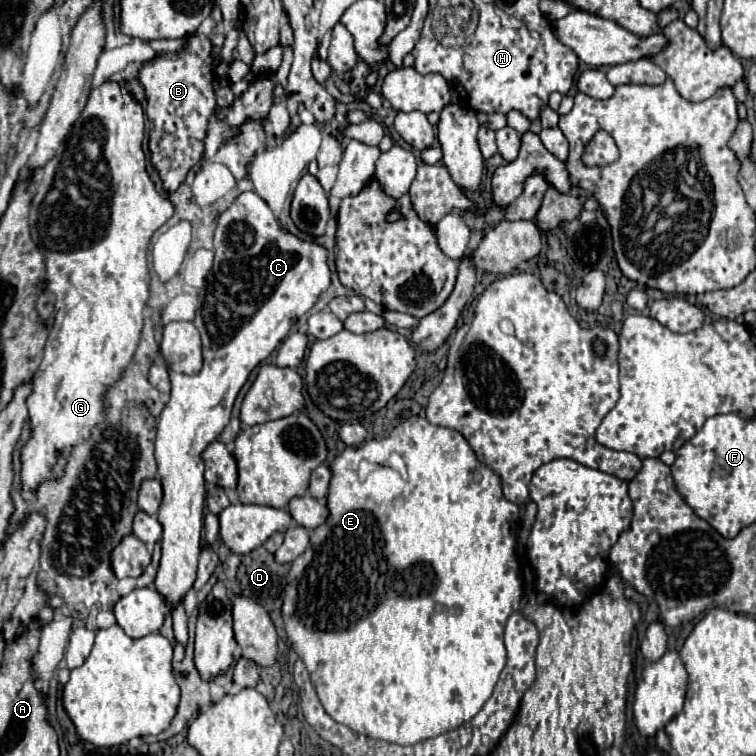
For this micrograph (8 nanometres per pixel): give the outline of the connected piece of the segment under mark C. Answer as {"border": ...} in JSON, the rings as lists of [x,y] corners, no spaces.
{"border":[[[241,193],[235,203],[219,215],[215,263],[207,275],[207,285],[199,291],[199,309],[193,319],[203,341],[203,369],[195,375],[179,375],[169,369],[171,397],[157,425],[155,459],[159,467],[157,477],[163,485],[157,519],[163,527],[163,555],[155,587],[169,609],[183,601],[197,577],[205,507],[205,467],[201,465],[201,451],[215,441],[229,423],[233,401],[249,373],[259,361],[269,357],[287,337],[291,325],[317,303],[317,297],[329,285],[327,249],[281,229],[269,205],[257,193]]]}

